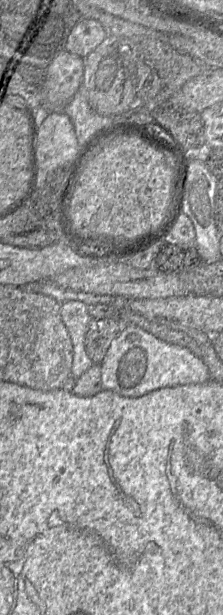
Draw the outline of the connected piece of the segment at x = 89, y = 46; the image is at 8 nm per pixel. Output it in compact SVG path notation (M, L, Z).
M82 18L70 32L65 50L85 58L107 37L103 25L94 19Z

